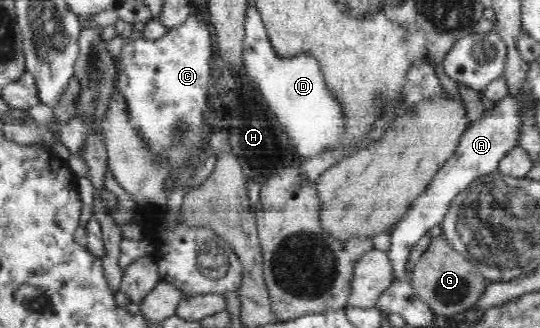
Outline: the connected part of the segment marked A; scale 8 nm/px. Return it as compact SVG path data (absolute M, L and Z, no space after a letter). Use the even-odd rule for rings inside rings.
M510 91L500 100L494 102L493 109L485 109L484 115L481 119L471 121L469 126L462 132L460 143L456 150L454 150L453 157L441 167L436 177L434 177L430 187L416 199L413 203L413 207L407 213L404 219L393 229L391 234L391 247L389 252L390 262L392 262L393 268L393 280L399 279L399 281L407 281L411 283L411 279L406 276L407 261L410 259L410 253L412 253L412 247L417 245L418 241L422 237L426 236L428 230L442 224L446 213L450 210L450 203L462 190L466 189L472 181L479 177L488 175L494 170L498 169L499 161L510 151L518 146L518 125L521 120L522 102L515 101L514 96L510 94Z

